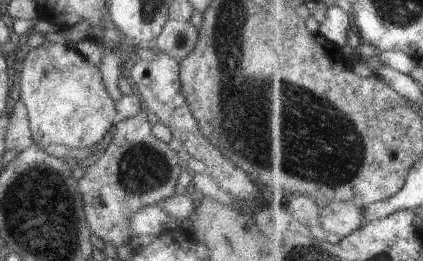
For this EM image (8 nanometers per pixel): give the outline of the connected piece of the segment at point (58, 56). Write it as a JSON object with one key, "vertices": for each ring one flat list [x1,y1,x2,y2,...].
{"vertices":[[47,42,33,48,23,60,20,77,20,100,27,108,27,118,33,141,39,146,56,144,67,148,90,148,103,140,105,134,117,122,117,110,113,98,105,87,99,68,84,58,73,44]]}

